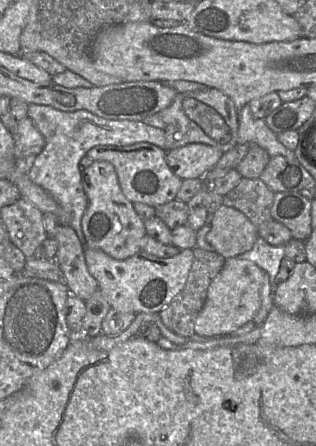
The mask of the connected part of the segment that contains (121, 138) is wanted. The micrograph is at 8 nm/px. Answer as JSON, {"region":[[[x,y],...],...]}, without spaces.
{"region":[[[29,104],[28,117],[45,139],[42,151],[36,155],[28,172],[29,179],[46,190],[65,211],[64,224],[72,227],[85,250],[85,237],[81,219],[87,207],[87,197],[82,187],[82,171],[79,162],[87,151],[95,146],[125,146],[148,142],[165,150],[163,129],[136,120],[112,120],[87,110],[64,112],[48,105]]]}

